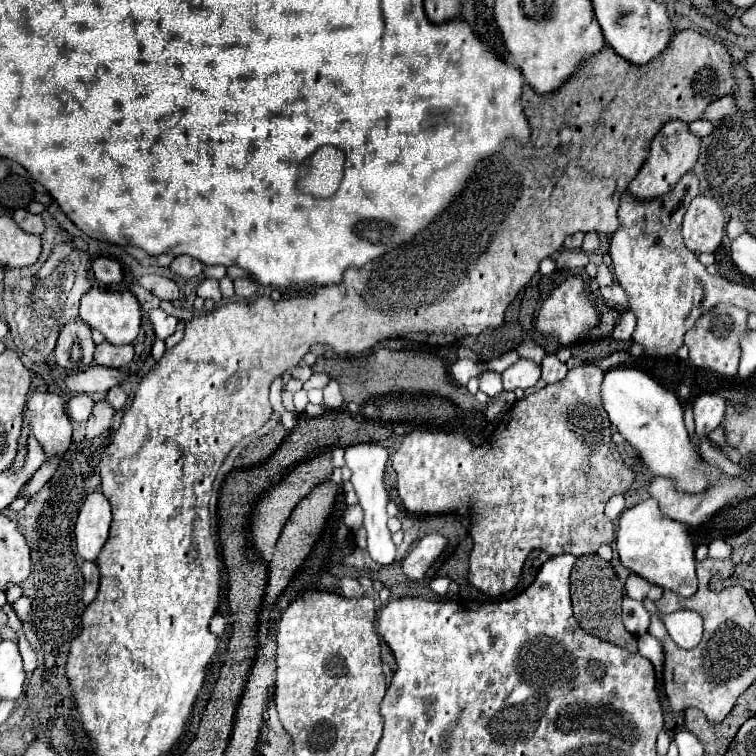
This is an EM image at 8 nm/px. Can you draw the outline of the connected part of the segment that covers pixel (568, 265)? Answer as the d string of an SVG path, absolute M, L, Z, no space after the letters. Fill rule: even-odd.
M564 250L556 256L556 264L562 270L578 270L578 268L584 268L588 262L588 256L580 251Z

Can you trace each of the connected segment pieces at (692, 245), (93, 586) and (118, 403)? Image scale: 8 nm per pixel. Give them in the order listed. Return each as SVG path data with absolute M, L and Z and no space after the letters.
M698 196L684 218L684 244L692 252L714 252L720 246L726 218L718 202L708 196Z
M84 562L82 566L82 576L84 576L84 596L82 596L82 602L88 606L96 594L98 594L98 566L94 562Z
M114 386L114 388L108 392L106 400L108 400L108 402L112 402L114 410L124 408L124 404L126 404L126 392L124 392L124 388L122 388L122 386Z

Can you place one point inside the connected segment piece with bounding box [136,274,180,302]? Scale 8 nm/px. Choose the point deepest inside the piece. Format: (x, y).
(163, 287)

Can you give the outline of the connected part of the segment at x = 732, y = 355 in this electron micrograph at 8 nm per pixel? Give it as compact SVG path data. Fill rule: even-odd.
M716 304L714 308L710 308L710 312L700 316L694 328L688 330L684 336L684 344L690 348L690 362L698 368L714 370L722 376L736 376L738 360L740 360L740 332L748 330L746 318L748 318L748 312L732 304Z

